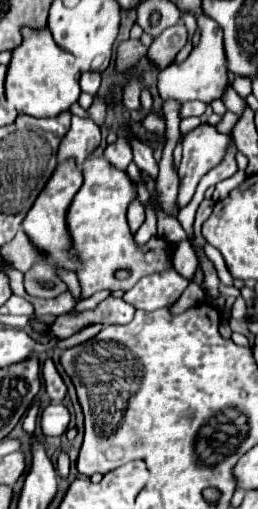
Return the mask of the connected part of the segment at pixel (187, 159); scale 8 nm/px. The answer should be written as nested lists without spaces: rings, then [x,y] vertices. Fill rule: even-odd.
[[[202,124],[196,130],[184,134],[182,162],[178,166],[180,176],[180,190],[176,198],[178,210],[182,210],[192,200],[200,178],[216,164],[220,164],[228,142],[230,134],[218,134],[218,130],[208,124]]]

